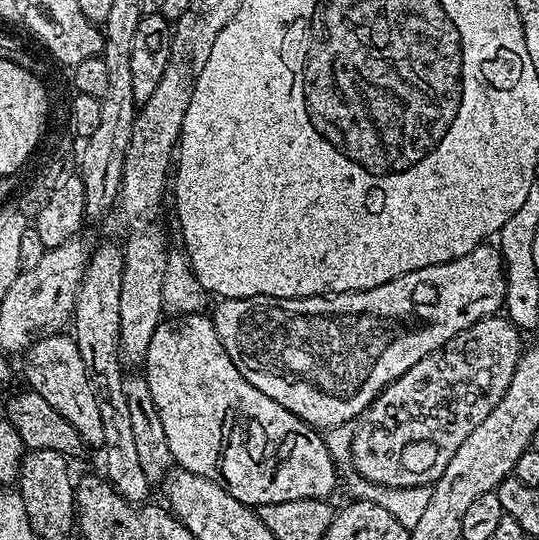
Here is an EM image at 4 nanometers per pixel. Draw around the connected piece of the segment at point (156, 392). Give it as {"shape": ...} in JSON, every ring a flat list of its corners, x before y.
{"shape":[[196,312,193,314,179,314,178,316,167,316,159,323,159,327,153,332,153,340,149,340,149,352,145,363,145,377,148,382,149,392,152,393,153,404,156,405,157,416,161,418,161,425,165,430,165,439,168,440,172,459,182,469,193,472,202,478,213,480,218,486,223,486,229,496,236,498,238,502,252,508,258,508,265,504,281,504,285,500,309,500,310,498,330,499,335,490,335,466,336,461,327,450,324,435,318,429,312,428,302,422,293,412,281,408,277,400,269,400,265,392,257,392,245,376,237,368,233,368,233,360,223,350,218,336,215,334,215,323,206,313]]}

